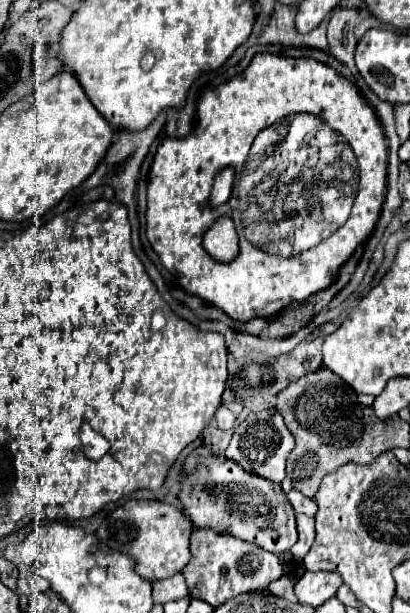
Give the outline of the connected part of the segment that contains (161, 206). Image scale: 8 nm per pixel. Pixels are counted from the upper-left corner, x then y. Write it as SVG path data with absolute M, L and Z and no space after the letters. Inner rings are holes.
M257 53L251 65L235 79L206 91L197 105L197 125L187 137L167 137L157 147L147 191L147 241L159 255L165 269L177 277L179 285L219 307L235 321L271 317L291 301L307 299L323 291L337 279L341 265L353 251L369 239L379 219L387 193L387 141L383 127L371 105L359 95L357 87L331 69L309 57L293 59L271 53ZM293 113L323 115L331 129L341 133L351 145L359 165L359 195L343 227L317 247L301 255L281 259L253 247L243 237L243 251L233 263L217 263L201 245L203 233L219 217L209 203L215 175L233 163L241 171L255 135Z

